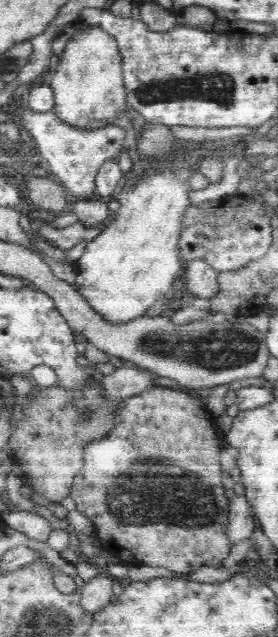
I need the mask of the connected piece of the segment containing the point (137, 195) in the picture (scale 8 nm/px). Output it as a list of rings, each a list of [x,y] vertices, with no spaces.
[[[220,141],[210,143],[210,149],[202,147],[200,150],[190,151],[189,154],[180,154],[176,159],[170,159],[168,164],[159,164],[158,160],[144,162],[144,176],[140,176],[138,184],[124,187],[116,196],[120,206],[114,213],[112,222],[104,227],[96,238],[87,241],[82,256],[74,262],[76,279],[72,286],[90,303],[92,311],[104,319],[104,323],[118,326],[145,316],[148,308],[154,306],[157,300],[163,299],[164,294],[172,289],[174,280],[184,271],[178,242],[180,222],[186,214],[186,208],[190,206],[188,194],[193,191],[188,180],[195,174],[196,163],[214,149],[223,147]]]

